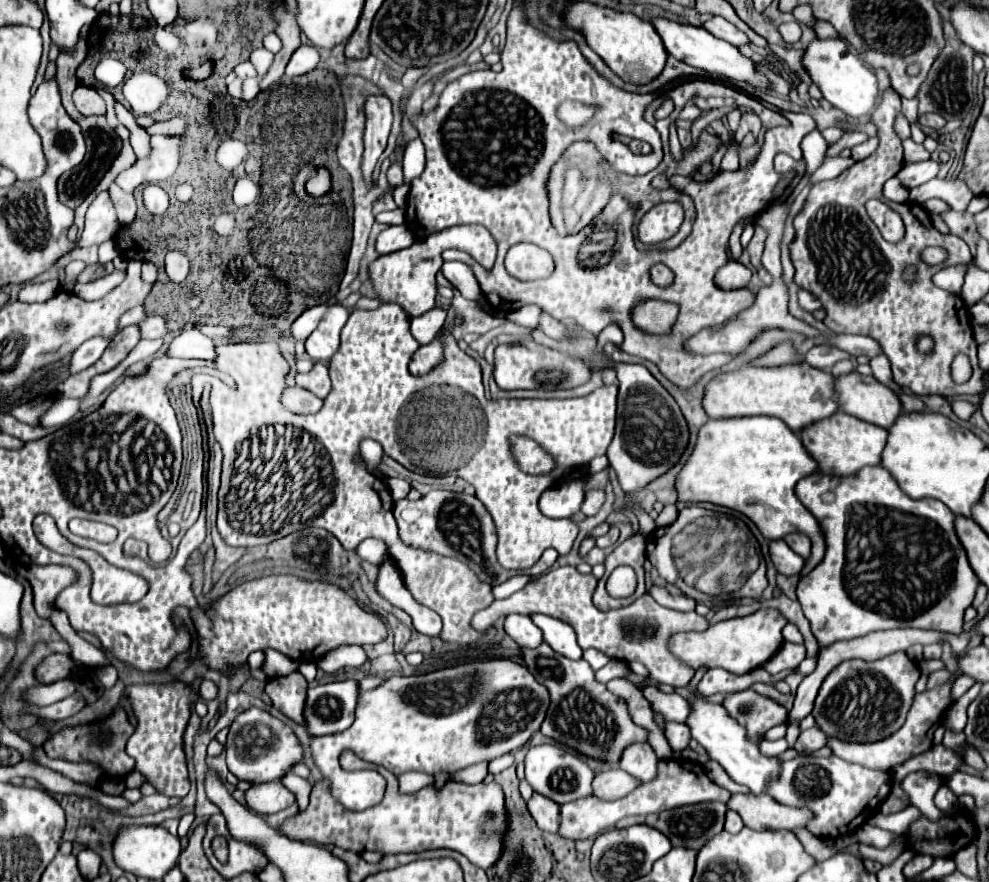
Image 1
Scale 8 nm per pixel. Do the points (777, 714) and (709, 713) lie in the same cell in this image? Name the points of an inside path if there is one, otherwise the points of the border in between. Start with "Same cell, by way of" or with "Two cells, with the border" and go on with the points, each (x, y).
Two cells, with the border (722, 706), (741, 727), (745, 728), (748, 740), (760, 744)

